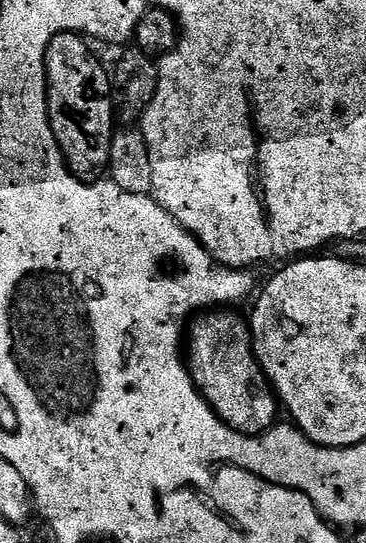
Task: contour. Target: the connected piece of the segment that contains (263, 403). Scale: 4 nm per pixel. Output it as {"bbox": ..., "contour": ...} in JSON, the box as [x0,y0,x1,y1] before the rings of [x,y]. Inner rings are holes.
{"bbox":[187,310,279,434],"contour":[[[213,310],[196,317],[187,340],[187,364],[201,395],[229,427],[237,432],[260,434],[278,423],[279,397],[261,371],[254,333],[249,333],[244,318],[233,312],[236,311]]]}

